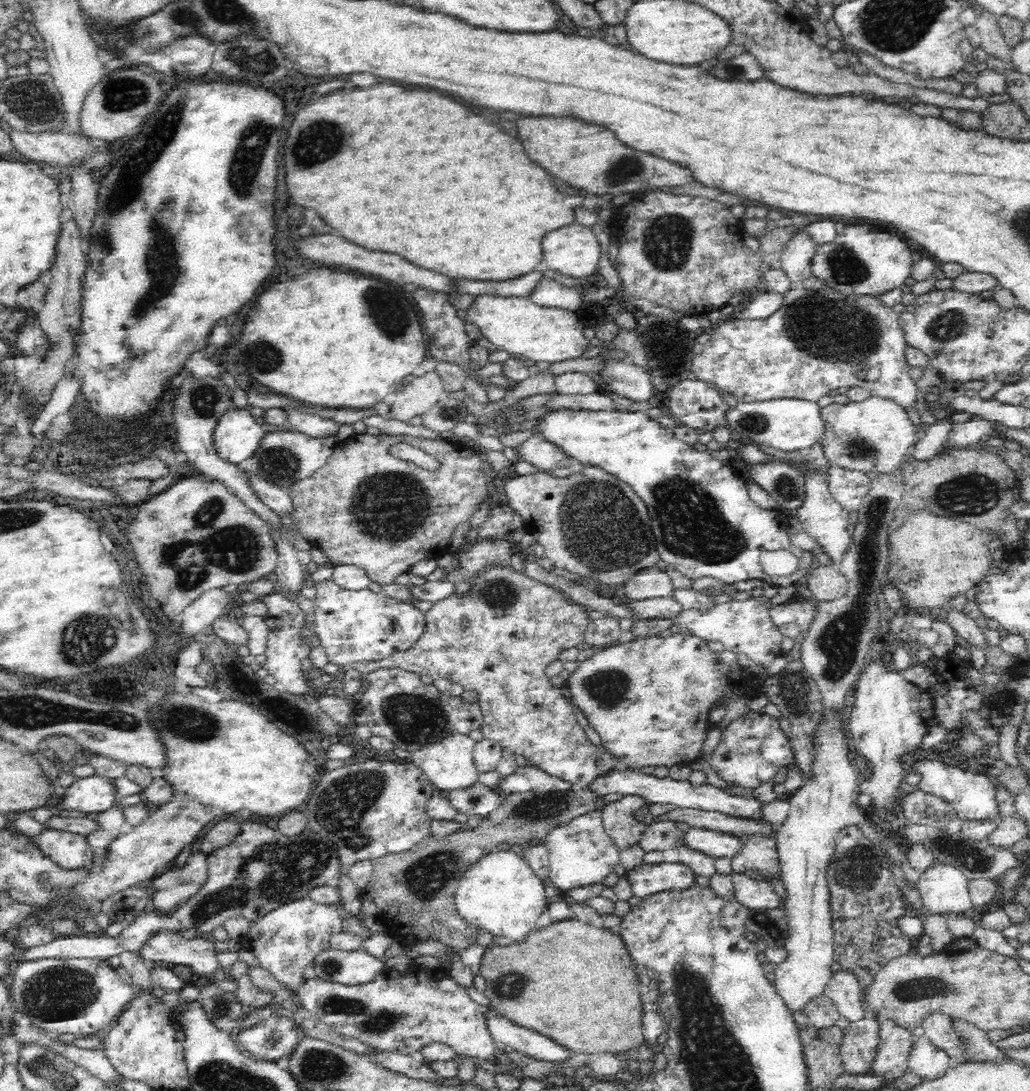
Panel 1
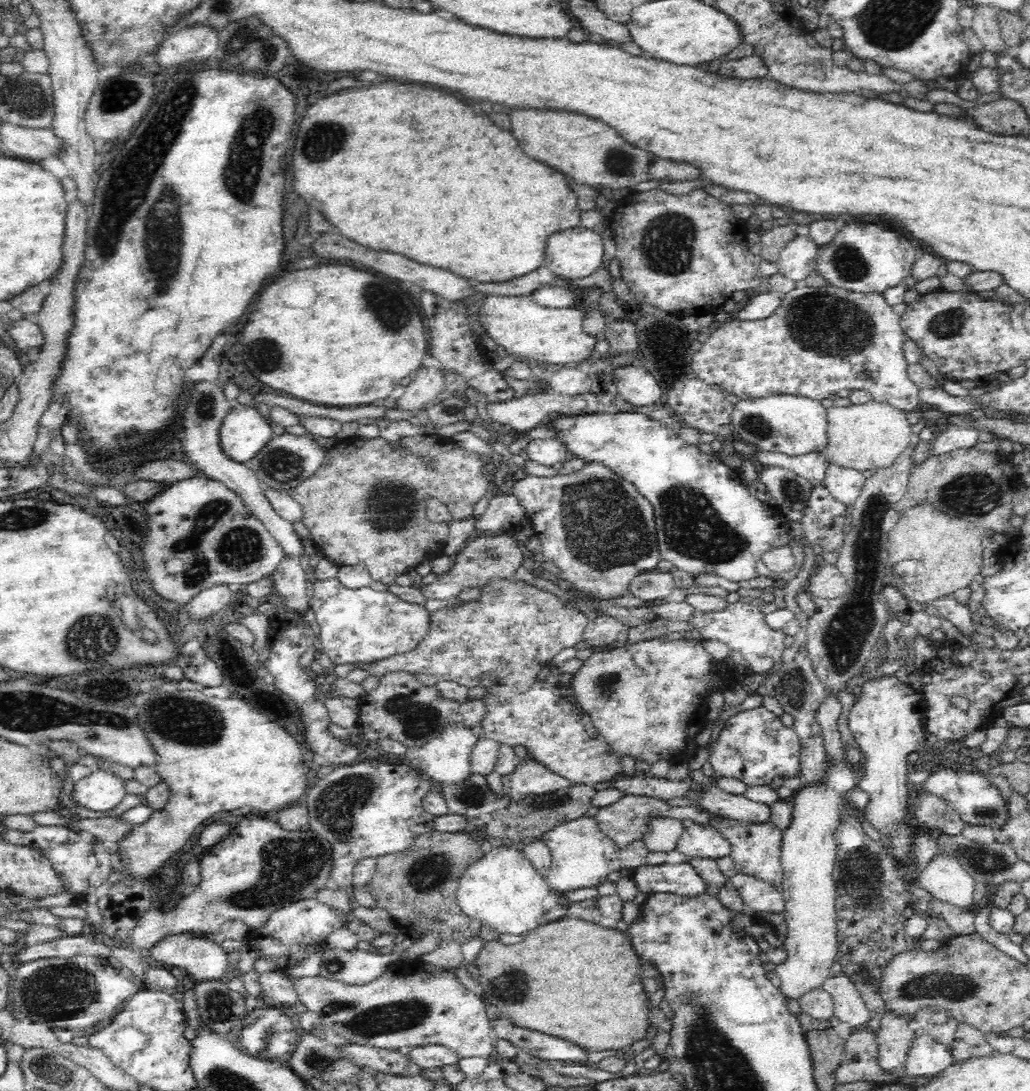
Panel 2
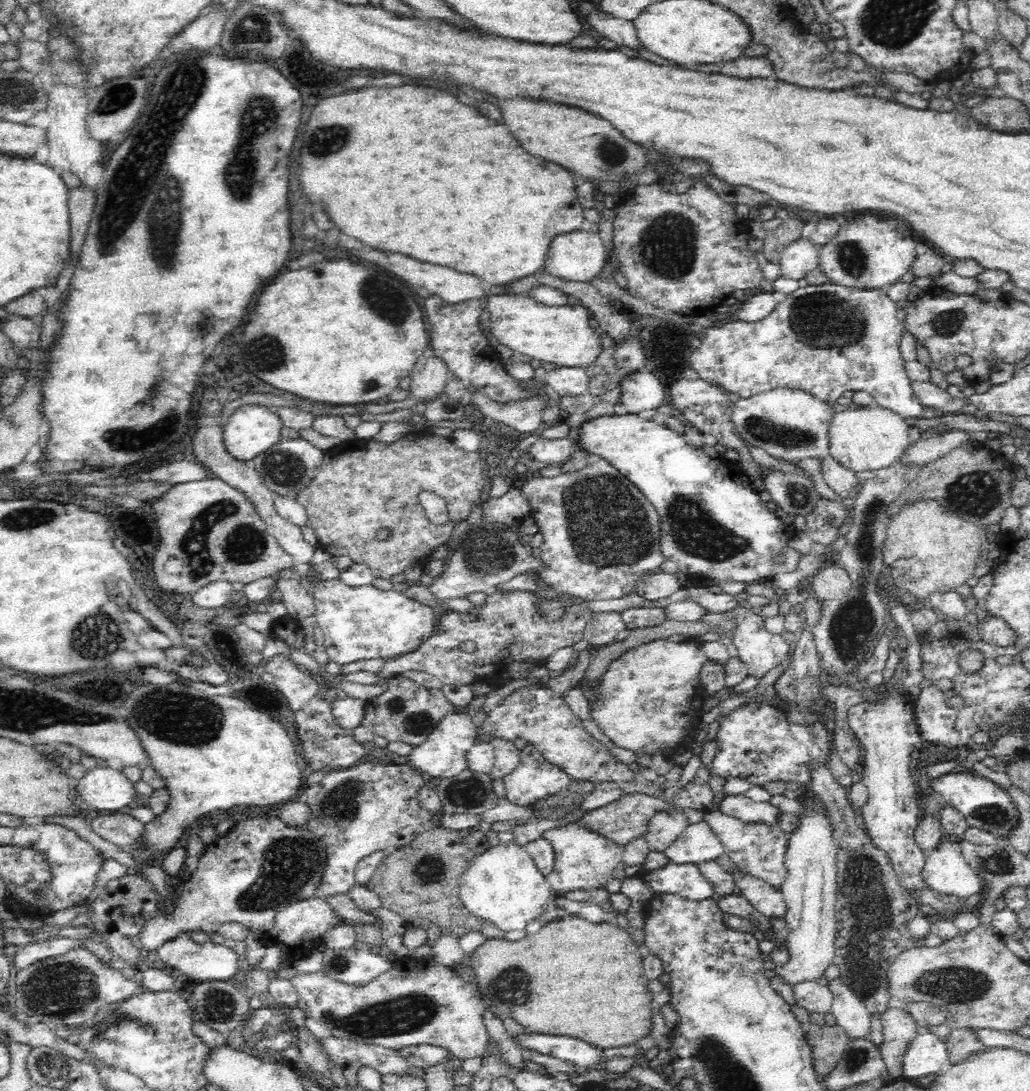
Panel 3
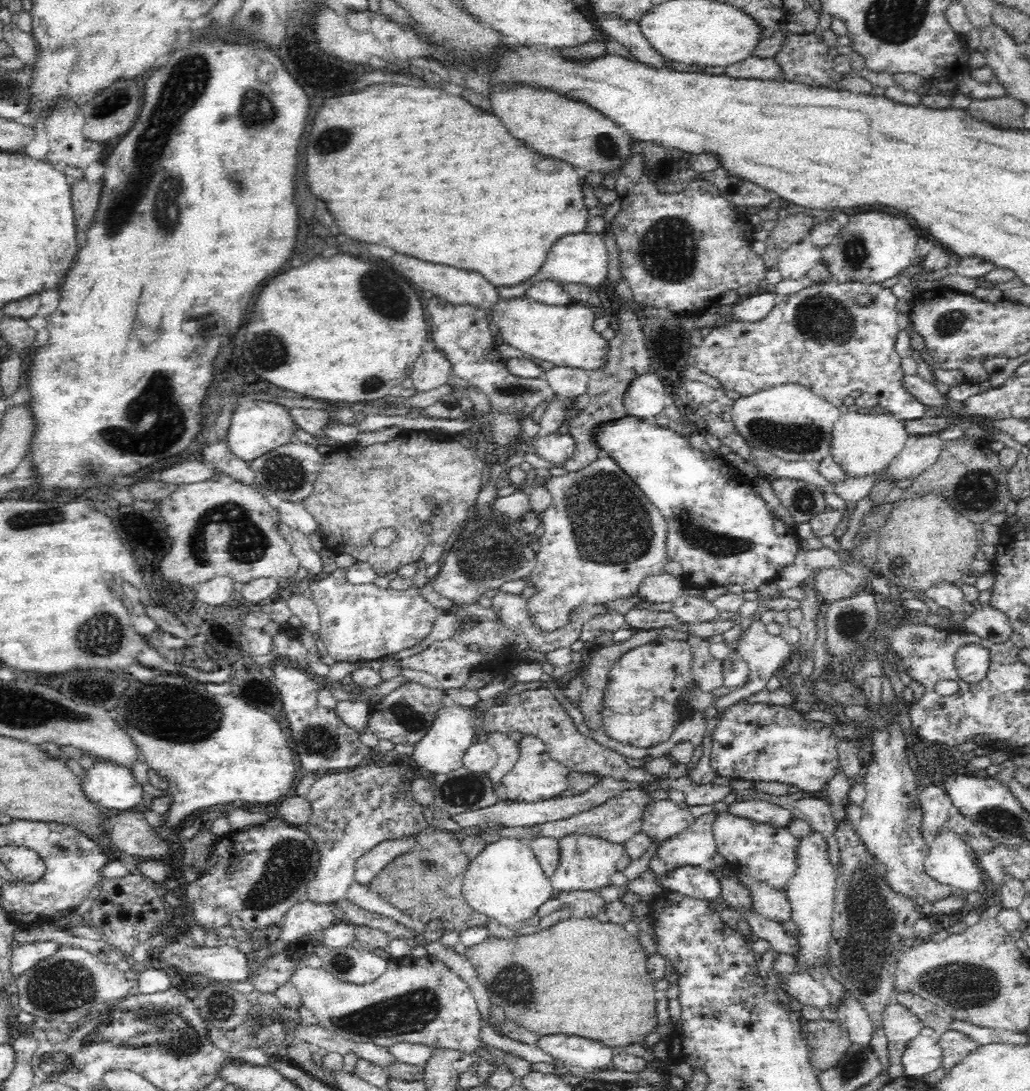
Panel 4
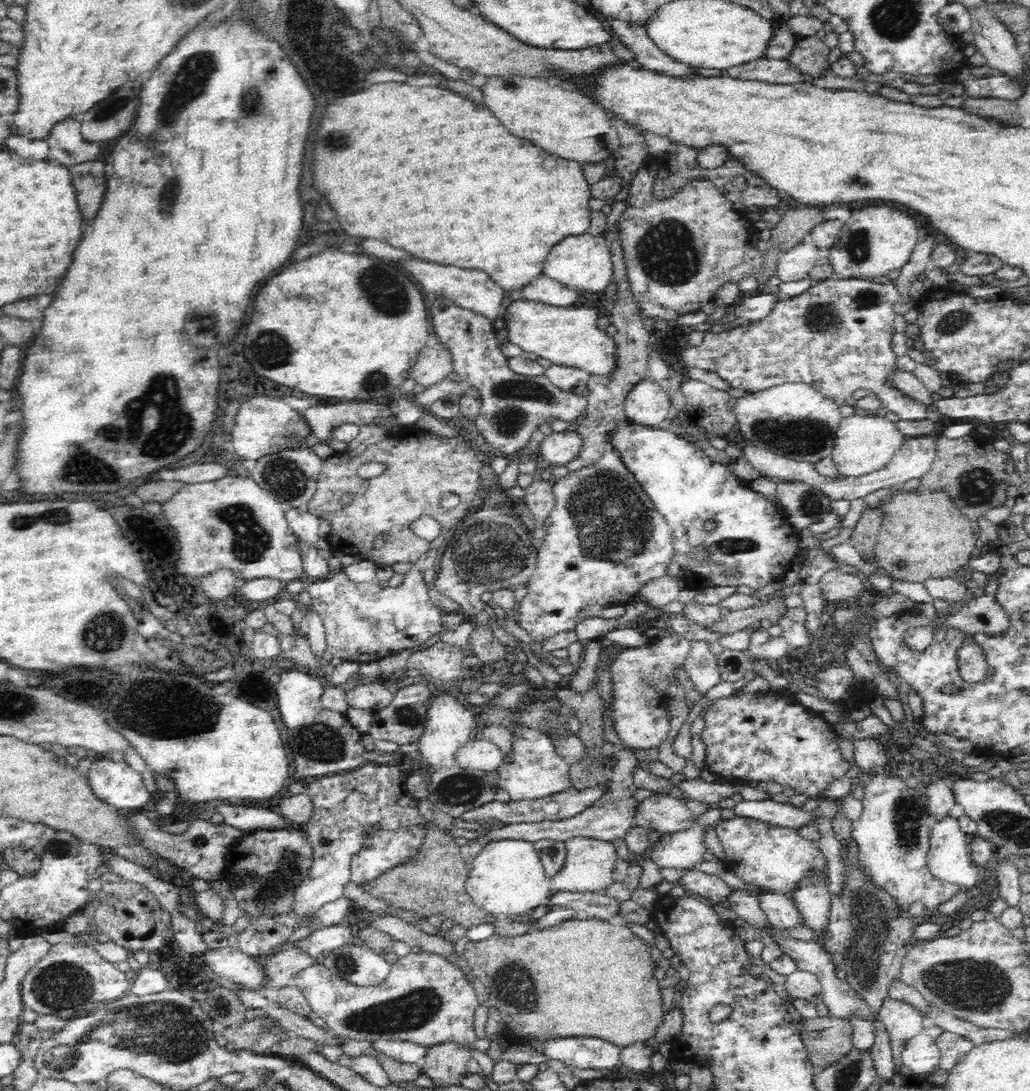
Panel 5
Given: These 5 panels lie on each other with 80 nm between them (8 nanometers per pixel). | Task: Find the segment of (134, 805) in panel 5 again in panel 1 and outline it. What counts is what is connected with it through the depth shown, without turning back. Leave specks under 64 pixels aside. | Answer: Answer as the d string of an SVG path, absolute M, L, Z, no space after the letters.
M98 774L75 778L58 802L56 812L62 814L70 810L87 813L106 812L114 806L116 794L118 788L113 778Z

